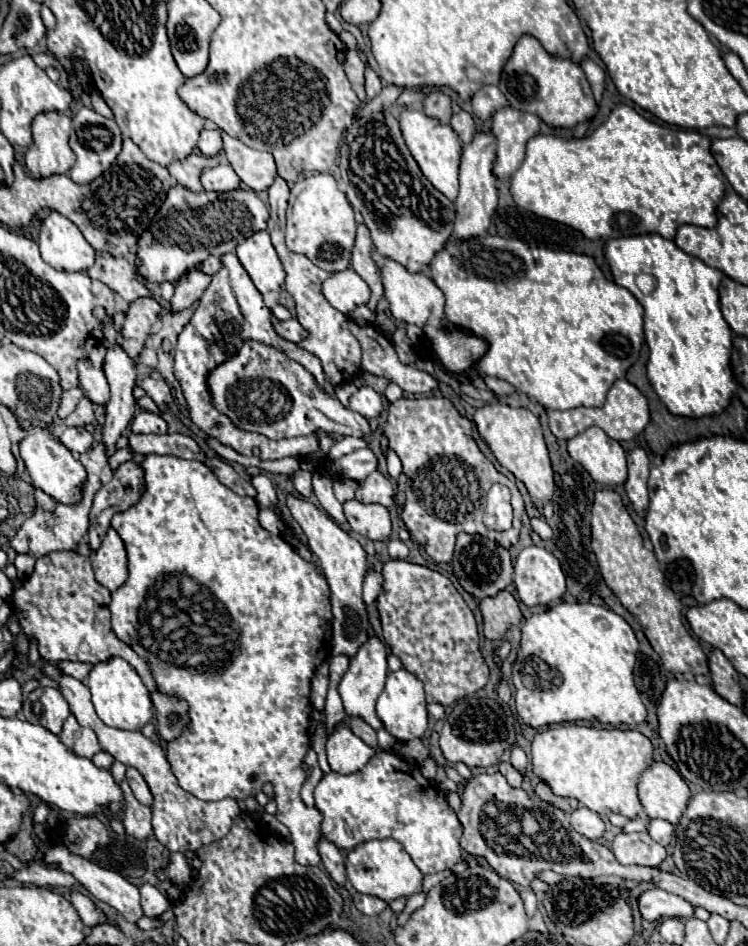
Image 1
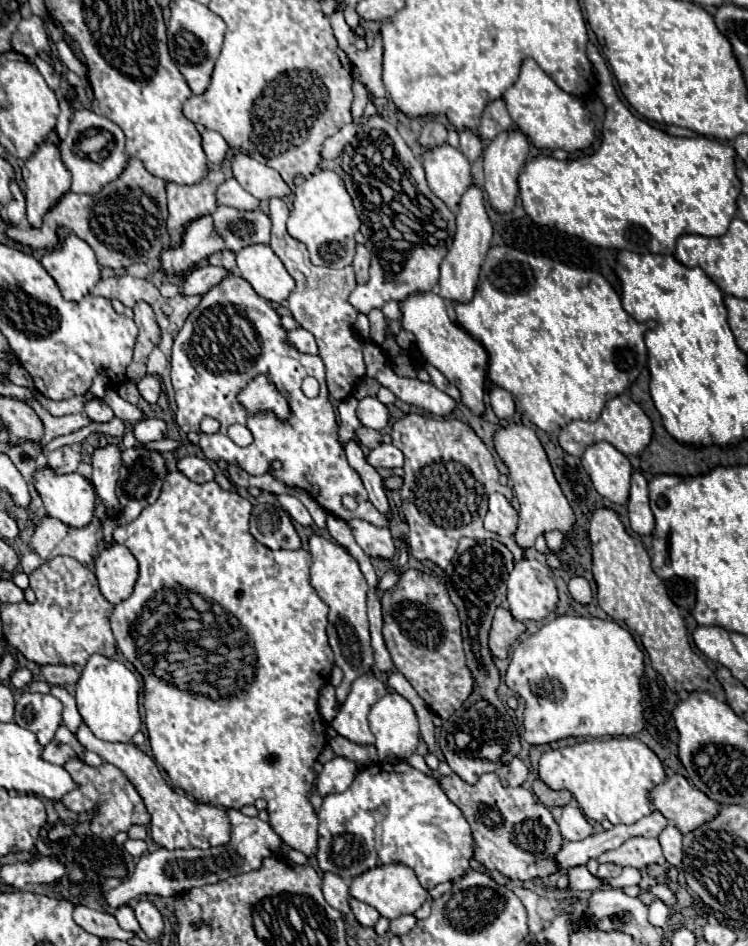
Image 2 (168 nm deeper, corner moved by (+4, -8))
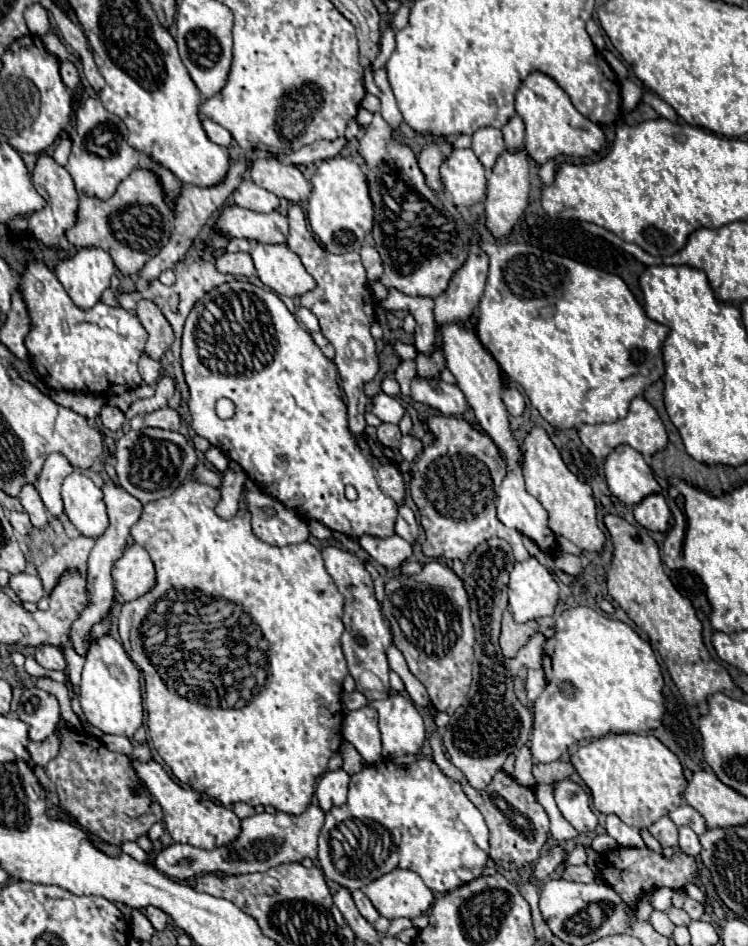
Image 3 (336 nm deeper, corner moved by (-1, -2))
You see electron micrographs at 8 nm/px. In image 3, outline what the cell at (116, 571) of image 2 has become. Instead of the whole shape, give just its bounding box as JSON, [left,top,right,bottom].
[114,543,154,601]

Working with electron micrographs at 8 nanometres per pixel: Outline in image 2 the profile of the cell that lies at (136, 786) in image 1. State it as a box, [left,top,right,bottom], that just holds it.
[61,759,151,839]

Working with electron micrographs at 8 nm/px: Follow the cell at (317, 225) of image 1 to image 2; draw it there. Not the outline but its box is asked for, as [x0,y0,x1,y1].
[287,169,361,267]

